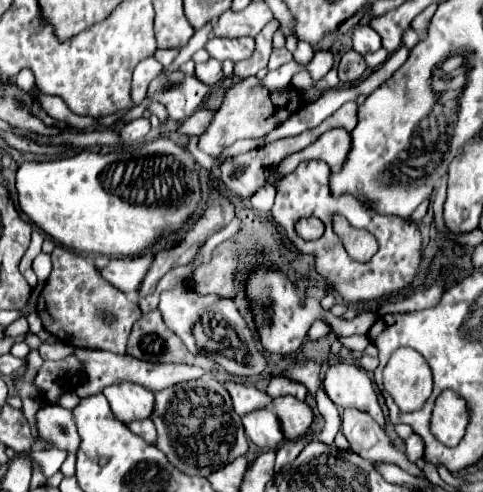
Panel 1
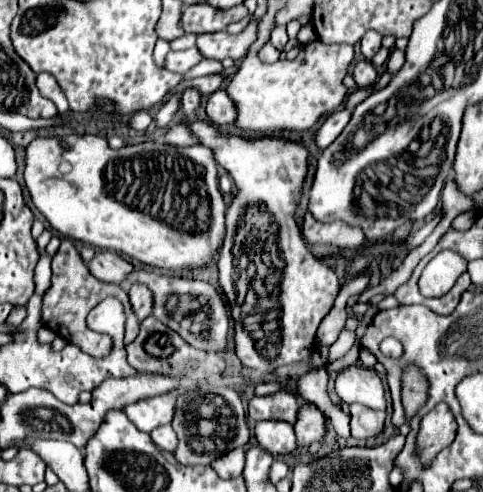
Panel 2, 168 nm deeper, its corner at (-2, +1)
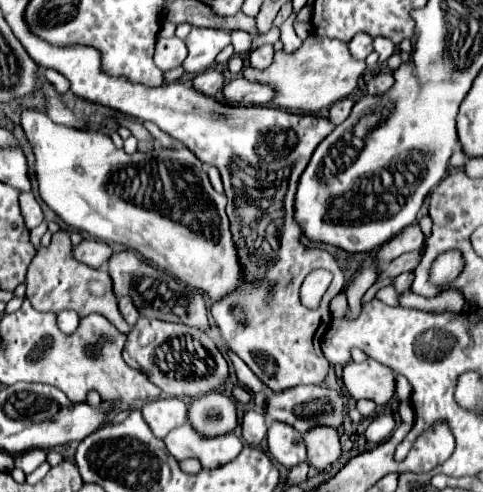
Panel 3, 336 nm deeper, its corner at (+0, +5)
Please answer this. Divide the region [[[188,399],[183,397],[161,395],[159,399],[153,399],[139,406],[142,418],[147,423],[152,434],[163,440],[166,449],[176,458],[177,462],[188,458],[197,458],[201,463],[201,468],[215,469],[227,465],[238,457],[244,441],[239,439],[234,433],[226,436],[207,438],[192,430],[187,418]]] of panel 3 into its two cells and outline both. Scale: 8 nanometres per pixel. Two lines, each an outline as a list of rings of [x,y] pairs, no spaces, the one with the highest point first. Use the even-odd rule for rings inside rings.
[[[161,395],[139,406],[142,418],[147,423],[152,434],[164,440],[171,429],[182,424],[188,424],[188,399],[183,397]]]
[[[182,424],[171,429],[164,437],[163,443],[177,462],[197,458],[201,468],[206,469],[215,469],[229,464],[245,447],[244,441],[234,433],[207,438],[194,432],[190,424]]]

